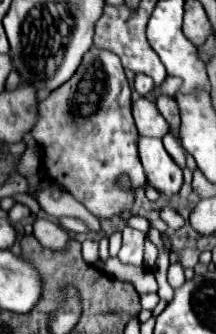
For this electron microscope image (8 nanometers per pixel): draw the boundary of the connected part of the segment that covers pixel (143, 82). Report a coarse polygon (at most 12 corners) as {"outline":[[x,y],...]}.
{"outline":[[140,73],[134,77],[134,89],[138,95],[148,95],[154,81]]}

